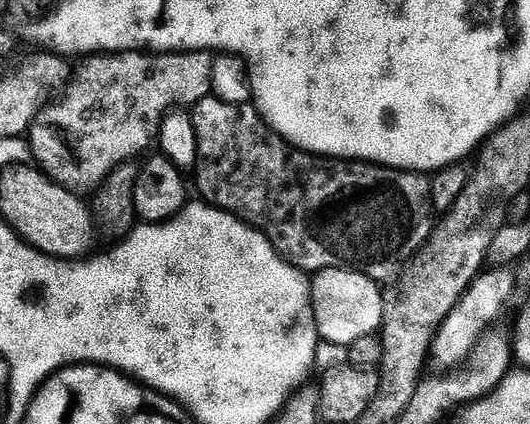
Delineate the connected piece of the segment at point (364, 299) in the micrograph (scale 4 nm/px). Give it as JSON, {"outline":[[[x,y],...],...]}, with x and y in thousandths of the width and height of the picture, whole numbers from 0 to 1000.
{"outline":[[[625,632],[596,639],[587,665],[587,691],[600,790],[643,821],[657,821],[664,807],[709,790],[726,757],[730,719],[730,703],[719,696],[719,684],[713,667],[668,637]]]}

